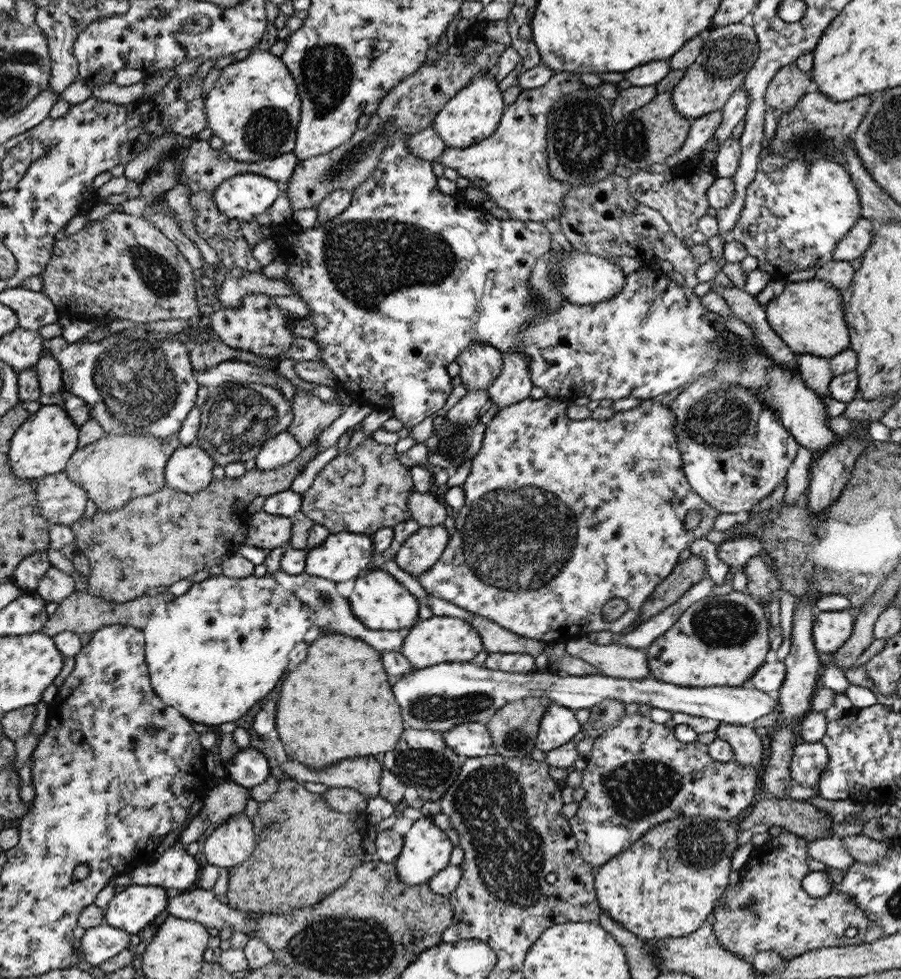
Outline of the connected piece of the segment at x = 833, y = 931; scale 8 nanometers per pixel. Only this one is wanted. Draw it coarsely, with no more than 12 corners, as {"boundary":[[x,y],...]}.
{"boundary":[[782,830],[714,904],[714,935],[751,962],[862,945],[868,914],[808,872],[846,871]]}

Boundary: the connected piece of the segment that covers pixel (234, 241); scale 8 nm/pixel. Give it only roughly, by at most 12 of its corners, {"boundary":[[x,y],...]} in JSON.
{"boundary":[[215,192],[191,194],[194,226],[221,271],[262,273],[238,218],[217,208]]}

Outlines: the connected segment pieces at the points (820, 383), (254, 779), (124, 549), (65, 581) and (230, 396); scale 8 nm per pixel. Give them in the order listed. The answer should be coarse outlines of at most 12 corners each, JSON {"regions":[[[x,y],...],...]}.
{"regions":[[[798,354],[805,386],[828,398],[829,359]],[[240,750],[228,766],[234,783],[248,789],[270,776],[265,756]],[[288,464],[170,486],[72,523],[86,592],[125,603],[248,544]],[[50,565],[34,592],[62,603],[75,591],[74,578]],[[276,387],[210,389],[196,444],[217,466],[252,460],[288,430]]]}

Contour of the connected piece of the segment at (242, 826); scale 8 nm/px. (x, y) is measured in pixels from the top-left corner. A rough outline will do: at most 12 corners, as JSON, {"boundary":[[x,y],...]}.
{"boundary":[[244,811],[217,826],[204,842],[206,862],[236,867],[257,846]]}

